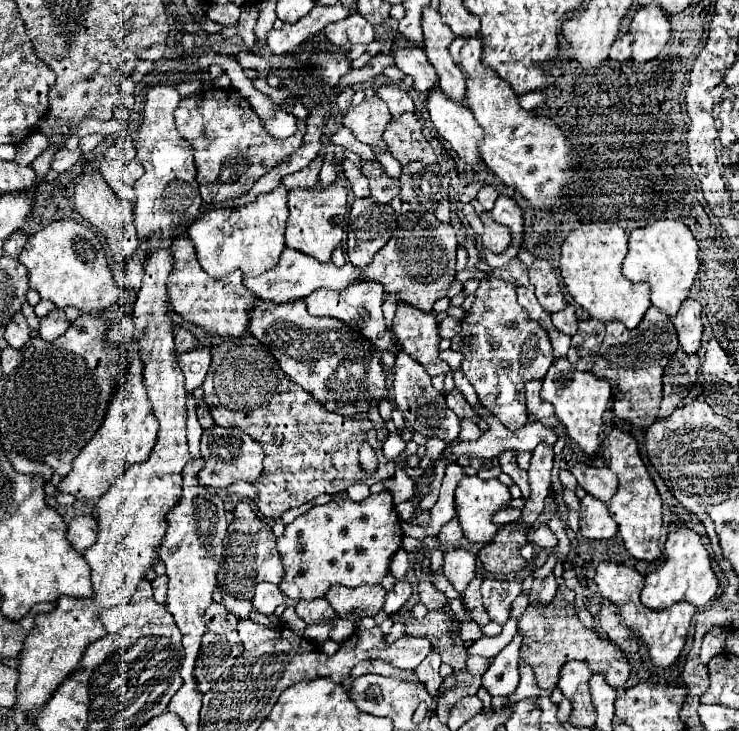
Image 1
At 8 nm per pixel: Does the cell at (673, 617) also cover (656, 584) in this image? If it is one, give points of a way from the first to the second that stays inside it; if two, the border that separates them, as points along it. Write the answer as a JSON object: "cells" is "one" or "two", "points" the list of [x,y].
{"cells":"two","points":[[645,576],[645,584],[640,600],[646,608],[662,611],[671,608],[678,602],[686,601],[693,604],[698,610]]}

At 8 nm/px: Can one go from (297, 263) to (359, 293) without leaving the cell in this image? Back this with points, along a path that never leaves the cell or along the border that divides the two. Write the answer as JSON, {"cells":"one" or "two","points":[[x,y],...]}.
{"cells":"two","points":[[303,299],[310,297],[310,294],[322,288],[341,292],[348,288],[348,286],[363,282],[365,279]]}

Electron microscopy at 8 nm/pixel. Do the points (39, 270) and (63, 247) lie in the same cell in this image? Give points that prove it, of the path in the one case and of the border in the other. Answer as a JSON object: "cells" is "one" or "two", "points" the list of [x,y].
{"cells":"one","points":[[47,256]]}

